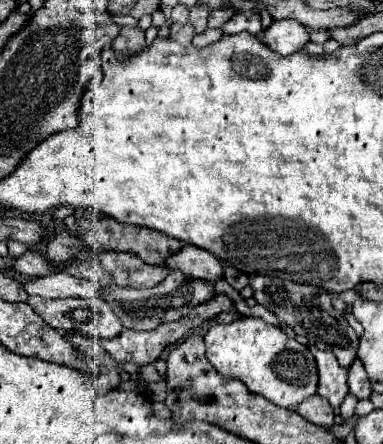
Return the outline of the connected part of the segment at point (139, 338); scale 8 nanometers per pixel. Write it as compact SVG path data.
M214 294L208 302L204 302L204 304L196 306L196 308L192 308L192 312L190 312L188 316L184 316L184 318L180 318L180 320L176 320L176 322L160 324L160 326L154 328L154 330L128 330L128 328L124 328L124 330L120 332L118 338L100 340L100 344L102 344L102 348L104 348L116 362L152 364L152 362L162 354L162 350L164 350L166 346L172 346L172 344L176 344L178 340L182 340L190 330L198 328L204 320L210 320L210 318L214 318L216 314L226 312L226 310L234 310L234 308L236 308L234 300L230 300L226 294Z

